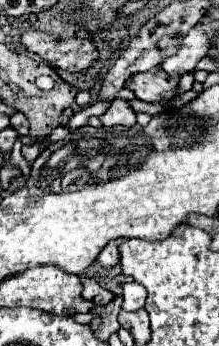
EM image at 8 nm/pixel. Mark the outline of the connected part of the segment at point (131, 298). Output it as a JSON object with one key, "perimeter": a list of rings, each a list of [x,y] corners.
{"perimeter":[[[125,282],[123,286],[123,310],[139,310],[145,306],[147,290],[137,282]]]}

